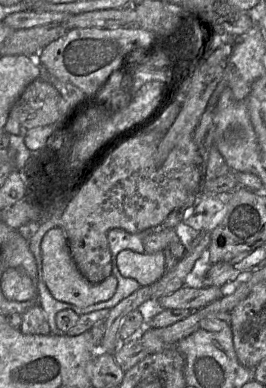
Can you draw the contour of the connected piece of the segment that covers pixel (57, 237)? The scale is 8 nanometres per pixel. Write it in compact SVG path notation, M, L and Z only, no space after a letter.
M60 227L49 230L41 242L42 274L45 285L54 299L83 308L109 300L117 288L117 279L111 274L100 283L90 283L74 263L65 232Z

